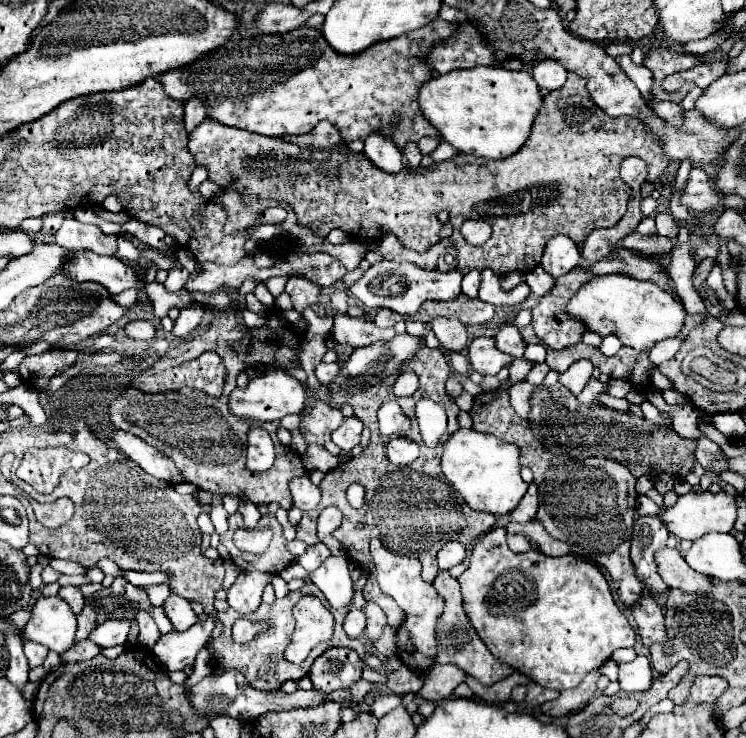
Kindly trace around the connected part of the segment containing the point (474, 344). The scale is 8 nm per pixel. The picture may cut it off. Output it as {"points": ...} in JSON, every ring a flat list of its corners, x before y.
{"points":[[474,338,470,342,470,346,468,346,468,358,470,358,472,370,478,372,478,374,482,374,482,376,498,374,498,370,504,364,512,362,512,358,508,354,500,352,494,346,492,338]]}

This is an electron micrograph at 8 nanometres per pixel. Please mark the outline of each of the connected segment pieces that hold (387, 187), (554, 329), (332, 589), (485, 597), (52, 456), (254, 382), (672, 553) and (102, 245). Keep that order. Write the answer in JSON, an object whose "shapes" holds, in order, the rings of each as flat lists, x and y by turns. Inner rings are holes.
{"shapes":[[[574,72,568,74,568,80,560,88,560,92,554,90,544,98,524,146,516,154,502,160,458,154,450,160,432,164,428,168,404,168,398,174,390,174,376,168,364,156,364,152,352,150,346,142,326,150,304,150,298,148,298,144,288,142,284,138,224,128,222,124,216,124,208,118,190,134,188,150,198,166,208,168,208,178,216,182,220,188,236,190,242,196,254,196,258,200,274,198,286,202,296,212,298,224,320,238,326,238,334,228,346,232,350,238,358,236,358,240,370,240,376,232,394,232,398,240,404,244,404,248,422,252,438,242,438,232,442,228,438,212,448,210,448,222,454,228,450,240,454,242,454,248,458,250,460,258,458,270,462,274,468,274,470,270,482,272,490,268,496,272,496,276,504,276,508,272,526,274,534,270,540,264,542,252,552,236,566,234,576,244,582,244,592,230,612,228,626,214,626,204,630,200,630,186,620,178,620,164,624,158,642,158,648,164,650,182,654,182,670,162,668,156,660,152,656,136,652,136,646,124,630,116,606,116,600,108,594,106,592,98,588,96,586,82],[468,218,486,220,494,228,490,240,482,246,472,246,472,250,464,250,464,238,460,236,460,226]],[[580,266,576,272,568,272,568,276,560,276,554,288,532,308,532,328,548,348,562,350,580,342,580,322,564,316,564,304,590,278,592,276,586,266]],[[344,556,326,558,322,566,310,574,310,580,322,590,332,608,344,608,352,602,352,578]],[[496,528,476,542,470,556,470,566,460,576,460,586,464,596,464,610,468,612,472,626,488,650,502,664,512,666,544,688,560,692,576,688,588,672,598,670,604,662,608,662,614,650,634,648,636,634,628,618,616,606,610,586,596,564,570,554,552,558,538,550,514,554,506,546,504,528]],[[68,446,32,448,22,458,16,476,28,482,36,492,52,494,58,488,60,478,66,470,84,468,88,462,88,454,70,450]],[[266,366,260,374,250,378,246,388,236,388,228,398,230,412,250,422,278,422,288,414,300,414,304,404,306,404,304,386,296,378,288,376,284,370,272,366]],[[664,548,660,556,656,556,660,564,660,576,664,576,664,582,670,588,680,588,684,592,710,592,714,588,714,580,692,570,688,562,684,560,680,550]],[[64,218,56,232,56,244,74,250,92,250,96,254,116,254,116,234,104,234,94,224,82,224,76,218]]]}

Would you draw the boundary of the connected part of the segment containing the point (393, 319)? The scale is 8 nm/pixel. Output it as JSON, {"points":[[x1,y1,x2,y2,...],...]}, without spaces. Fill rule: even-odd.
{"points":[[381,308,373,319,379,328,393,328,399,321,405,321,407,316,402,316,387,308]]}

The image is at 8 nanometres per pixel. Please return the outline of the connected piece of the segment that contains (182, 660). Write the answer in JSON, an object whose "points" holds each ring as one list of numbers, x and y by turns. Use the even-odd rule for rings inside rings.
{"points":[[208,618,204,622,196,622,184,632,168,632,164,634,156,646,152,648,152,654,156,656,156,662,164,670,184,670,188,666,194,666,194,660,198,652,208,644,210,634,214,628,214,620]]}

